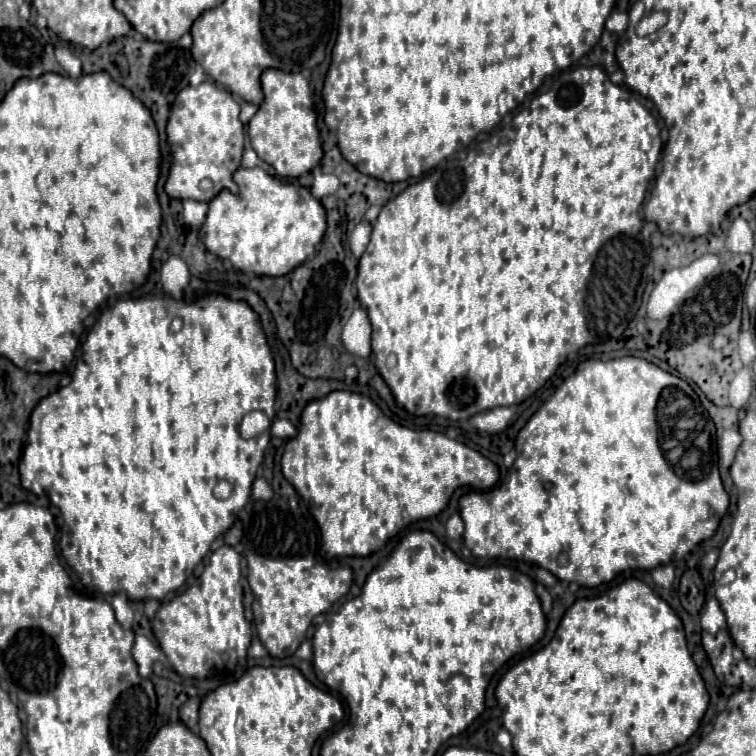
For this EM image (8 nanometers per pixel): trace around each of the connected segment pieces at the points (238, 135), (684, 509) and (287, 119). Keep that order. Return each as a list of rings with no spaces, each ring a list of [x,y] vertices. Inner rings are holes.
[[[211,82],[183,88],[177,94],[177,100],[171,104],[167,142],[171,150],[171,166],[165,192],[171,198],[209,202],[223,188],[235,194],[237,184],[233,182],[233,172],[241,166],[243,124],[239,120],[239,104],[231,92]]]
[[[625,356],[617,360],[585,360],[581,362],[569,377],[561,384],[561,390],[557,390],[551,400],[547,400],[519,430],[515,440],[517,460],[509,470],[509,480],[493,490],[485,492],[467,492],[459,500],[459,514],[465,522],[465,534],[463,542],[465,546],[481,558],[519,558],[527,562],[535,562],[537,566],[553,572],[559,580],[565,582],[577,582],[581,586],[599,586],[603,582],[613,580],[619,572],[627,568],[643,568],[651,570],[659,564],[679,562],[683,560],[699,542],[713,536],[717,530],[717,524],[721,516],[727,512],[729,496],[723,490],[719,468],[717,468],[717,450],[715,450],[715,424],[709,418],[707,410],[701,406],[699,396],[695,390],[681,378],[661,370],[657,364],[651,364],[643,358]],[[559,554],[569,556],[567,566],[559,566],[557,558]]]
[[[267,68],[261,74],[261,86],[265,98],[247,126],[251,146],[257,156],[273,166],[281,178],[299,178],[319,166],[323,158],[317,130],[317,112],[313,110],[309,82],[301,74]]]

